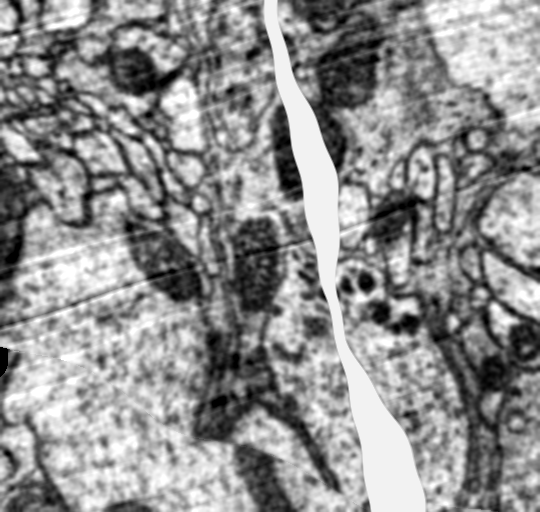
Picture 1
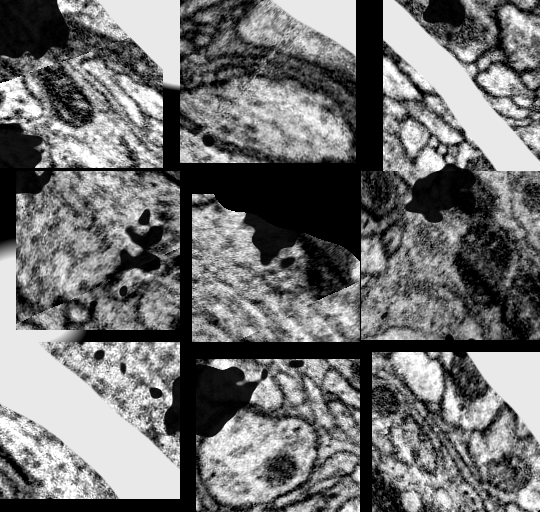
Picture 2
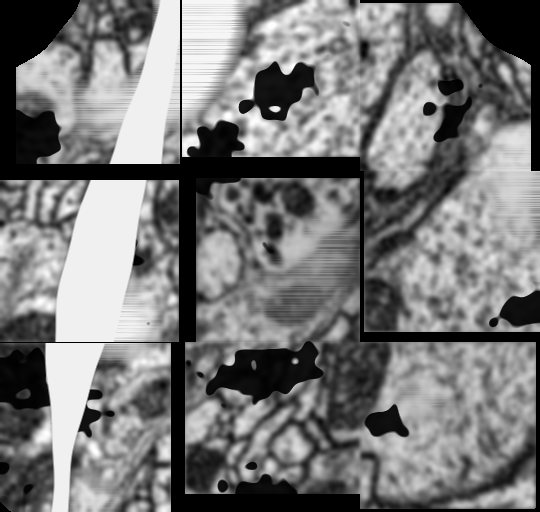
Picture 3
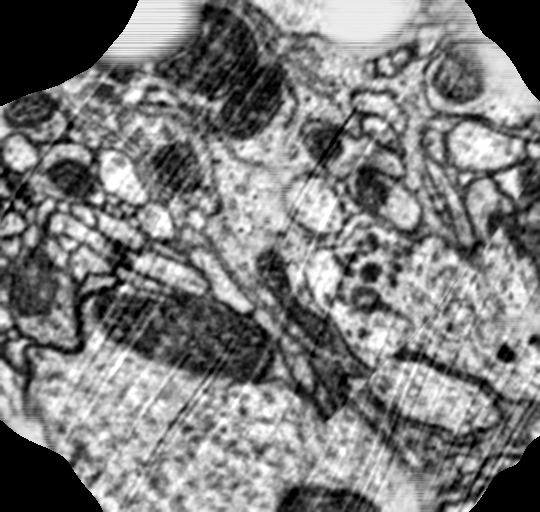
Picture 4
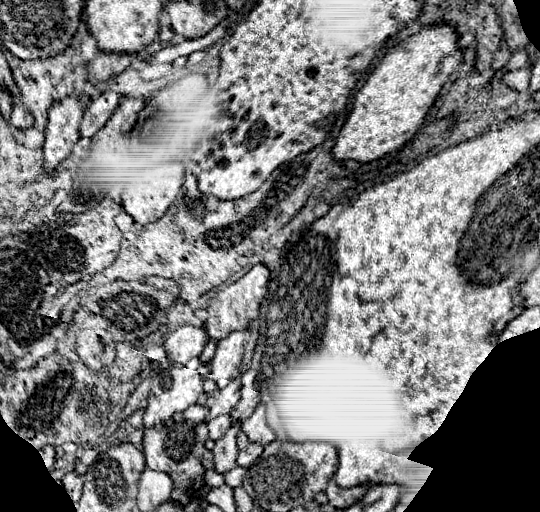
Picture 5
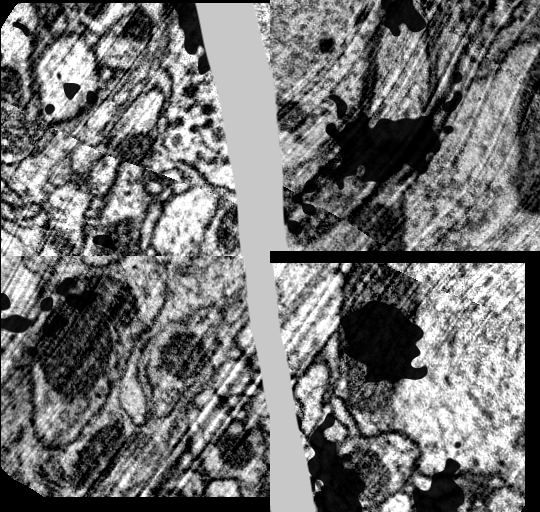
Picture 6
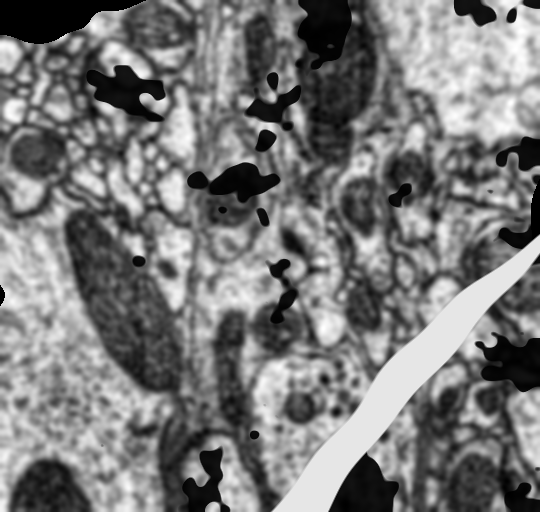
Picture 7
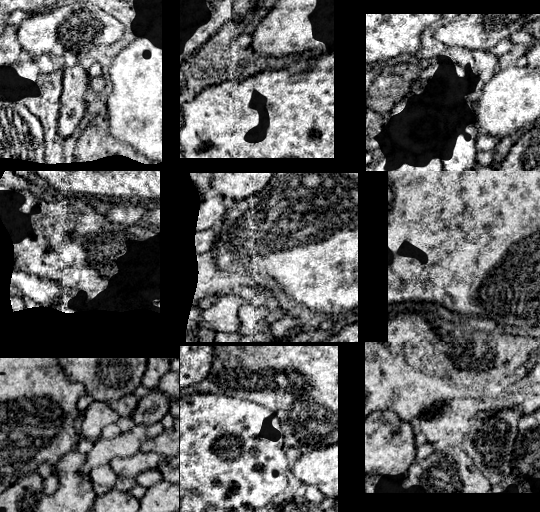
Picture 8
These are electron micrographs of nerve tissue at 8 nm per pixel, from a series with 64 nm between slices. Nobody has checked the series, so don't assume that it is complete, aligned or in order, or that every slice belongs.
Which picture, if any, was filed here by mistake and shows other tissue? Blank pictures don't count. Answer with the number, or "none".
none

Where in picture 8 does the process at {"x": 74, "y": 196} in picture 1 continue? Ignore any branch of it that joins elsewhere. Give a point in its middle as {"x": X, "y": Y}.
{"x": 110, "y": 366}

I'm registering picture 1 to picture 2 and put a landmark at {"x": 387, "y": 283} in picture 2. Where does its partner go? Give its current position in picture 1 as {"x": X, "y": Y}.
{"x": 426, "y": 134}

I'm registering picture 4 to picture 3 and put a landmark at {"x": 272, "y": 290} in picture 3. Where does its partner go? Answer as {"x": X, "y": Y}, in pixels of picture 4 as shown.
{"x": 287, "y": 253}

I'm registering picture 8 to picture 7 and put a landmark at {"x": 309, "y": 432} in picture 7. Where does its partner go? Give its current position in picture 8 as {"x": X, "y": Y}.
{"x": 203, "y": 456}

